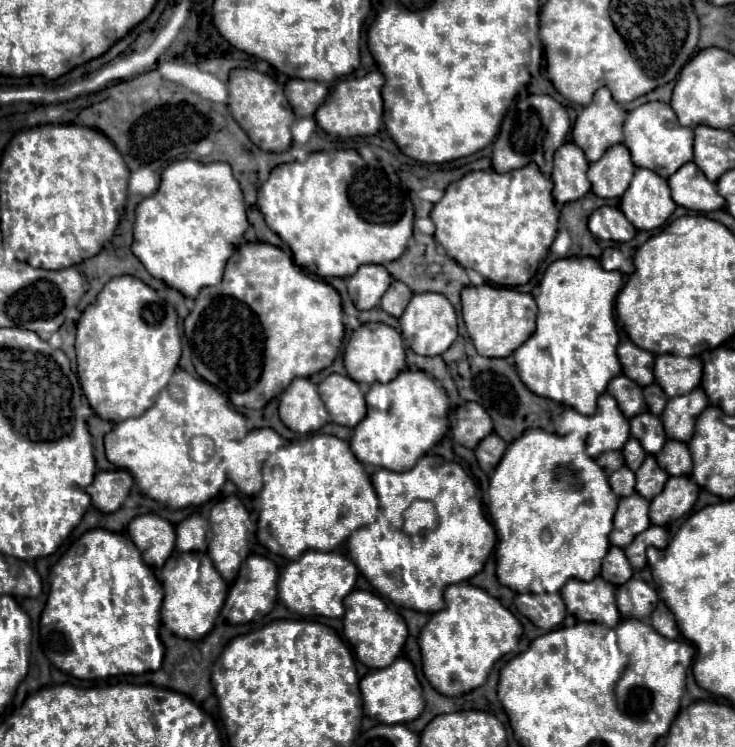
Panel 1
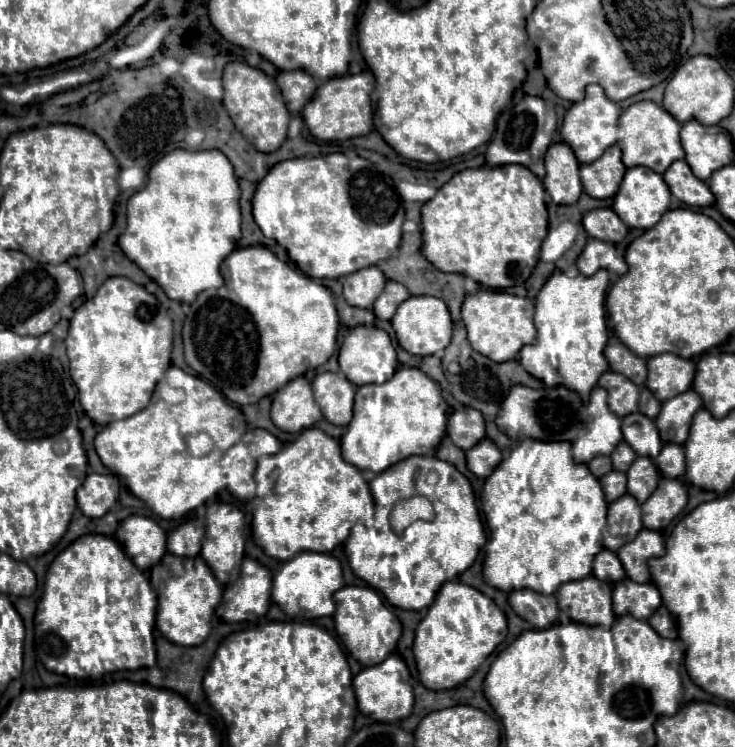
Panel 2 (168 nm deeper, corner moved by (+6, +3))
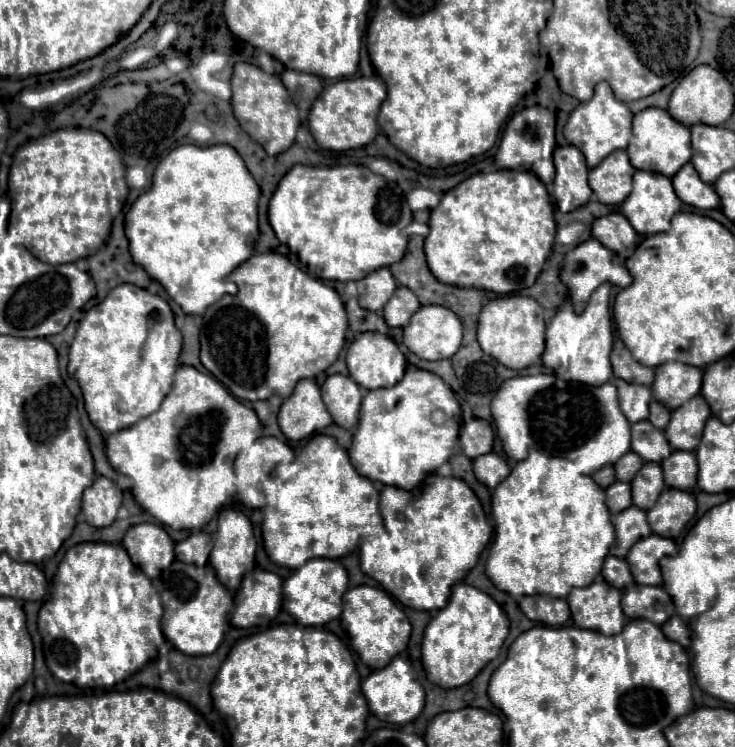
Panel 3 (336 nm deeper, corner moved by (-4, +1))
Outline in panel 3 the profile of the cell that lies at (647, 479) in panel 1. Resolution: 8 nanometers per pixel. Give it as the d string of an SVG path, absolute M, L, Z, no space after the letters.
M646 463L636 473L636 477L632 479L630 485L632 485L632 503L636 507L640 507L642 511L648 511L656 503L658 495L664 489L664 477L662 477L660 465L658 463Z

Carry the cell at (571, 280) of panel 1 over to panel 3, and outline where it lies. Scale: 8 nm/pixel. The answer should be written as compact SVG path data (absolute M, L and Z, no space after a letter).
M604 283L600 285L582 315L576 315L572 309L572 303L566 299L564 305L558 309L554 319L550 321L546 329L546 351L542 355L542 363L550 367L560 379L578 381L586 385L600 385L612 379L612 367L610 367L610 351L612 351L612 323L608 315L608 299L610 299L612 285Z

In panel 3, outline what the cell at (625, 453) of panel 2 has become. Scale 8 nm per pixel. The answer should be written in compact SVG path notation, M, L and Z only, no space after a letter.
M628 451L626 455L622 455L622 457L614 463L616 479L618 479L618 481L624 481L624 483L630 483L630 481L634 479L636 471L640 471L642 465L644 465L644 461L642 461L636 453Z

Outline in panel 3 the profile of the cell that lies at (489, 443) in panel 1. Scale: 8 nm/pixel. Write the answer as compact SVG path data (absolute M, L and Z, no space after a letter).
M496 453L480 455L480 459L474 459L474 475L488 489L494 489L502 479L506 479L508 471L510 471L510 467Z

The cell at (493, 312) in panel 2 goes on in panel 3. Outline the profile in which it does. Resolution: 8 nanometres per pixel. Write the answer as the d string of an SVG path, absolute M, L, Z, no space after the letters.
M508 295L490 301L478 321L478 343L482 351L508 369L526 369L534 365L544 353L544 309L532 297Z

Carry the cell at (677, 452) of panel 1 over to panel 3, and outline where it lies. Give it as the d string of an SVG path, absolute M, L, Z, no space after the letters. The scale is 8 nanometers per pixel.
M674 451L664 463L660 463L664 471L664 483L668 487L676 487L680 491L692 493L696 487L696 455L690 451Z

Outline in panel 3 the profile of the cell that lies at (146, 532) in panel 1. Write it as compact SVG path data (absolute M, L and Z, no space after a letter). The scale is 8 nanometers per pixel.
M132 525L122 539L122 547L128 551L132 563L150 579L158 577L160 571L174 561L174 543L160 525Z

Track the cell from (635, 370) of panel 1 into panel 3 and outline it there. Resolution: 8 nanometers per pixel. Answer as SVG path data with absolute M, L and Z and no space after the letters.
M626 347L612 349L610 363L612 363L614 377L624 379L626 383L640 383L640 385L650 387L654 381L654 369L644 367L642 363L636 363L636 359L632 359L632 355Z

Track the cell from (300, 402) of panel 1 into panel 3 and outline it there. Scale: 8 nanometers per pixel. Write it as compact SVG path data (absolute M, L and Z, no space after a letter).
M312 379L296 383L296 391L284 399L278 413L278 425L290 441L308 439L330 423L332 417L324 407L320 387Z

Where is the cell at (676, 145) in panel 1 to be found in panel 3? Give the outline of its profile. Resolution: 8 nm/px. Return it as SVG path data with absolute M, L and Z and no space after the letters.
M650 107L634 115L634 137L628 145L628 157L634 169L644 171L658 171L666 177L674 177L684 163L692 159L692 147L690 147L690 129L682 123L676 123L666 109Z

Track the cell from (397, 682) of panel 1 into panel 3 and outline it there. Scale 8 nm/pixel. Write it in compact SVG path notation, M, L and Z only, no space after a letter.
M402 657L392 659L392 663L388 667L380 669L380 671L374 671L368 679L364 679L362 681L362 693L368 701L370 711L380 721L386 721L386 723L394 723L394 725L410 723L424 709L424 687L416 679L416 673L414 673L412 665Z

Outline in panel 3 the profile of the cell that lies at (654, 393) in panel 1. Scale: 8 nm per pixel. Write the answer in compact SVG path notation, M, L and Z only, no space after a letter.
M652 401L652 403L650 403L650 417L648 417L648 421L650 421L654 427L664 429L664 427L668 425L668 419L670 419L670 411L668 411L664 405Z

